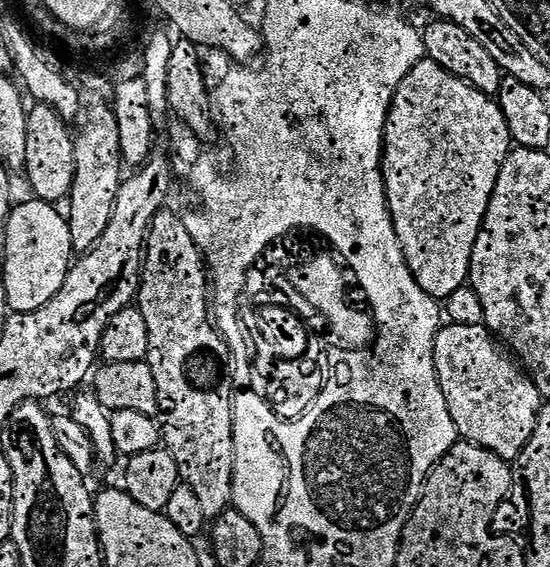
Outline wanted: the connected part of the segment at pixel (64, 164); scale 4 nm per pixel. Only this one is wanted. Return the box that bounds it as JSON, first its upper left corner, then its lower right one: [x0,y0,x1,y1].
[22,105,76,204]

